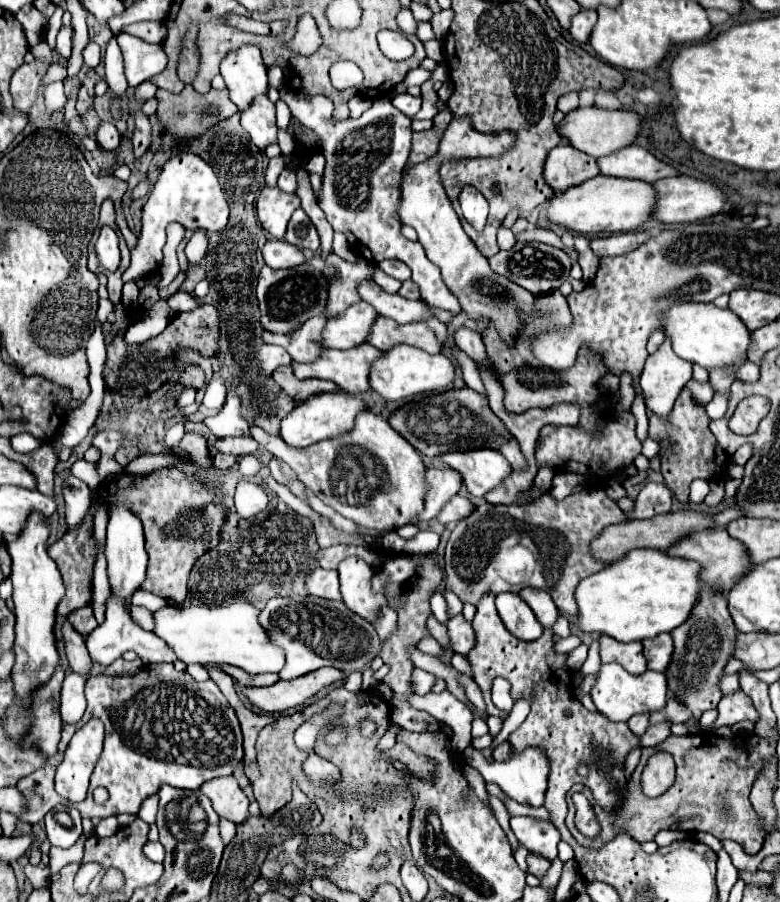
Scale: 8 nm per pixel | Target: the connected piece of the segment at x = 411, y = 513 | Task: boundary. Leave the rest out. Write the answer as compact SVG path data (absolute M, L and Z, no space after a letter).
M363 411L355 421L355 429L345 437L325 439L313 443L309 449L277 449L277 437L267 435L259 427L251 427L253 439L263 445L271 455L281 457L293 471L297 471L299 479L329 507L333 507L343 517L355 521L357 525L377 529L377 531L393 531L403 525L417 525L417 515L423 513L423 501L427 493L425 483L425 465L421 455L377 413Z

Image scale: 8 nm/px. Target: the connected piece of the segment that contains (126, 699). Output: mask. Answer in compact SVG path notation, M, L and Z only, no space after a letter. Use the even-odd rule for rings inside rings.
M173 663L145 665L137 675L129 677L91 677L85 687L85 697L87 711L83 719L97 717L105 723L105 747L95 763L89 795L75 805L83 817L103 819L119 813L137 813L141 803L157 793L159 785L167 783L179 789L199 789L205 781L231 775L243 759L243 735L237 715L219 687L211 679L195 681L187 671L177 671ZM99 785L109 791L109 799L103 805L93 801L93 789Z

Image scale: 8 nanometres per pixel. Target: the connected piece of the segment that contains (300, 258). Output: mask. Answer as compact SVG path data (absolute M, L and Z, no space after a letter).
M271 239L265 243L263 259L271 269L291 269L305 263L305 255L299 247L279 239Z

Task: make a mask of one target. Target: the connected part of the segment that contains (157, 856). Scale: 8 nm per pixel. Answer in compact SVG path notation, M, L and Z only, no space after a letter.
M147 841L145 847L143 847L143 853L145 853L151 861L155 861L155 863L161 863L163 857L165 857L165 849L163 849L163 845L161 845L159 841L157 841L157 843Z

